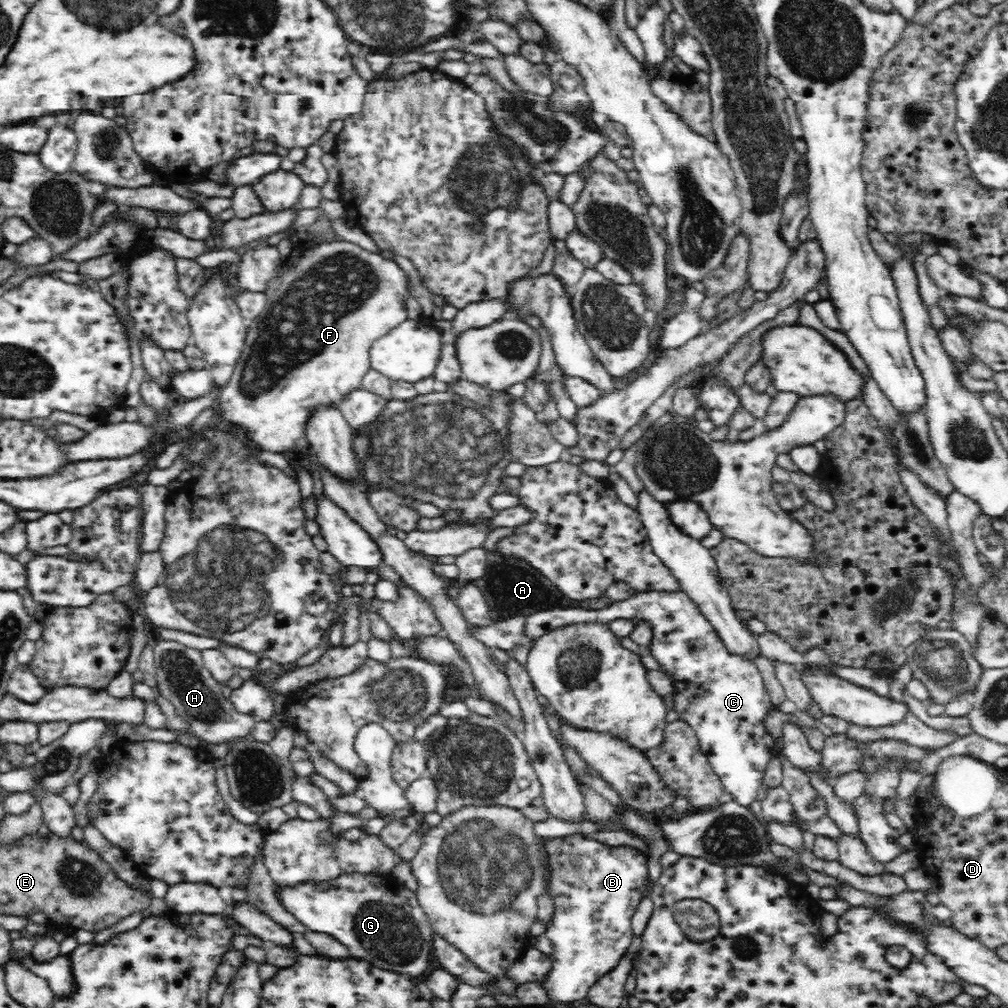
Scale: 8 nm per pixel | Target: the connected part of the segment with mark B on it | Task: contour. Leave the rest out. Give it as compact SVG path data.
M582 834L546 839L543 843L549 858L547 894L556 905L556 914L543 933L554 946L554 951L548 955L551 968L543 979L543 988L550 1003L569 1003L586 998L590 986L608 974L627 954L634 937L630 920L642 900L644 882L648 878L647 857L628 845L613 848Z

